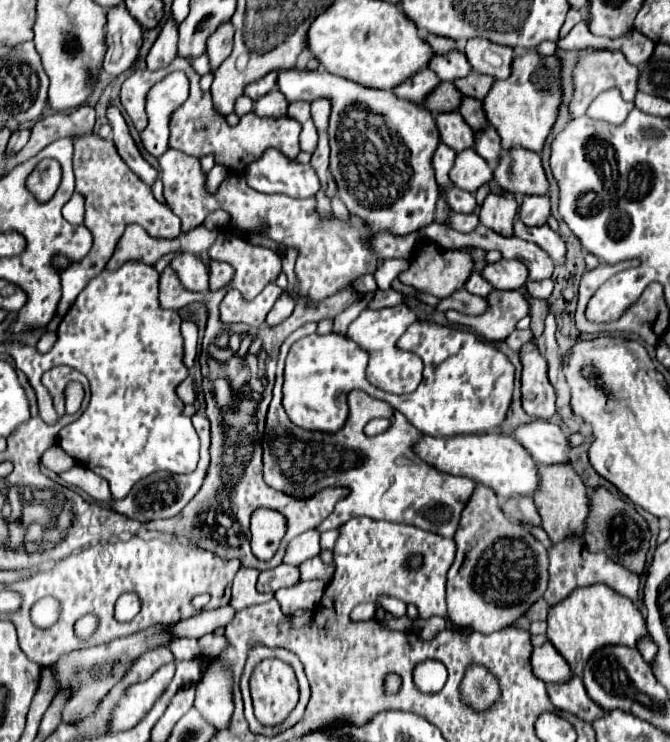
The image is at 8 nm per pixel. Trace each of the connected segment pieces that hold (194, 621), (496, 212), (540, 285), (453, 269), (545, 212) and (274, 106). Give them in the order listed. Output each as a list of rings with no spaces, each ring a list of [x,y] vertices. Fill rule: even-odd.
[[[231,605],[213,609],[213,611],[201,611],[185,621],[173,623],[173,633],[179,637],[203,637],[207,633],[213,633],[217,627],[225,627],[235,615],[235,609]]]
[[[489,193],[481,211],[479,211],[479,221],[493,231],[501,233],[503,237],[513,235],[513,221],[517,215],[517,201],[513,193],[503,193],[503,195],[493,195]]]
[[[543,279],[543,281],[527,281],[527,293],[537,299],[547,299],[553,291],[553,279]]]
[[[419,239],[419,243],[415,245],[411,259],[409,259],[409,267],[405,271],[399,273],[399,281],[413,285],[413,261],[417,263],[417,271],[415,271],[415,285],[419,291],[431,293],[435,297],[449,297],[449,293],[463,289],[465,281],[469,279],[471,271],[473,271],[473,257],[467,251],[461,249],[443,249],[441,245],[437,245],[435,241],[429,239]]]
[[[529,195],[523,197],[523,203],[519,207],[519,217],[525,225],[545,225],[551,215],[551,201],[549,197]]]
[[[273,89],[255,103],[253,111],[259,117],[285,117],[287,107],[289,107],[289,101],[285,99],[285,95],[279,89]]]

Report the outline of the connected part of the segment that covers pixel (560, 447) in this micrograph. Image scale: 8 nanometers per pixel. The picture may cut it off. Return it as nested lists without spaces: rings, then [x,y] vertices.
[[[533,421],[515,431],[515,439],[541,465],[569,463],[569,435],[549,421]]]

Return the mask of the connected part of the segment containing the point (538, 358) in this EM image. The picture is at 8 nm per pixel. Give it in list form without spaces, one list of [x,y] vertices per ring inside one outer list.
[[[533,339],[525,349],[519,351],[519,359],[523,365],[521,393],[523,393],[523,409],[527,415],[535,419],[549,419],[557,411],[557,395],[547,377],[547,361],[541,355],[539,343]]]

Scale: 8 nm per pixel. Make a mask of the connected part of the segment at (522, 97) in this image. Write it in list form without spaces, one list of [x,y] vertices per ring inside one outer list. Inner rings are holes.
[[[527,51],[513,61],[513,73],[505,81],[495,81],[493,89],[483,99],[485,113],[489,123],[497,129],[501,137],[501,147],[511,151],[515,147],[523,147],[535,153],[541,153],[547,135],[557,119],[559,105],[563,97],[561,87],[561,63],[557,55],[543,57],[537,51]],[[533,63],[539,73],[533,73]]]

